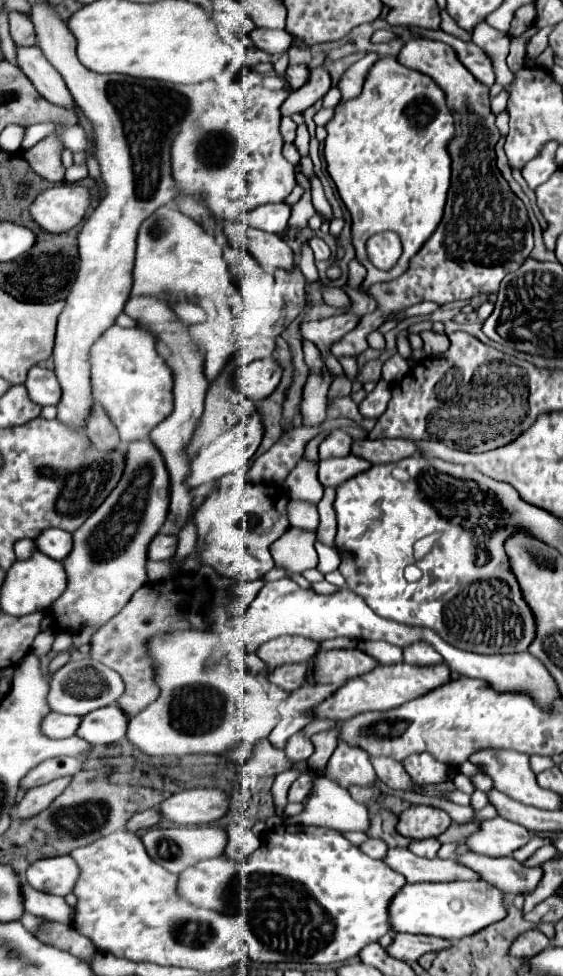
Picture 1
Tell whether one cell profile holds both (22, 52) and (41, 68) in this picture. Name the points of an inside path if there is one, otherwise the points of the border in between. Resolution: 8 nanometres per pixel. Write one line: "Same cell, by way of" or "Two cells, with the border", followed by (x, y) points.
Same cell, by way of (32, 60)

